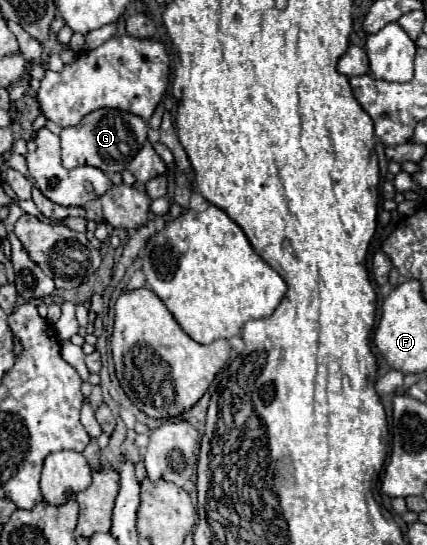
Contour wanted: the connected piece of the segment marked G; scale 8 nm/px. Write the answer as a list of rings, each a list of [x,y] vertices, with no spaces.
[[[97,109],[83,117],[83,121],[75,127],[65,127],[61,131],[61,153],[63,167],[73,169],[81,165],[99,167],[107,175],[119,173],[127,169],[127,163],[137,155],[137,151],[147,141],[147,123],[127,111],[119,109]]]

